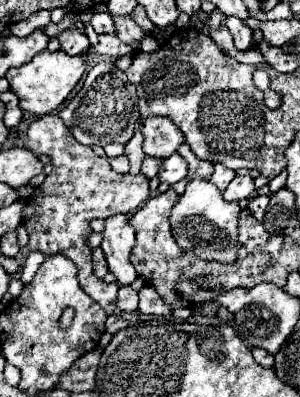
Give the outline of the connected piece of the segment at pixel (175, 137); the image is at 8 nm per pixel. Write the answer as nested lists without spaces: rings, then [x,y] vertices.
[[[150,117],[138,123],[140,133],[144,135],[144,153],[150,157],[166,159],[184,143],[180,129],[166,117]]]

